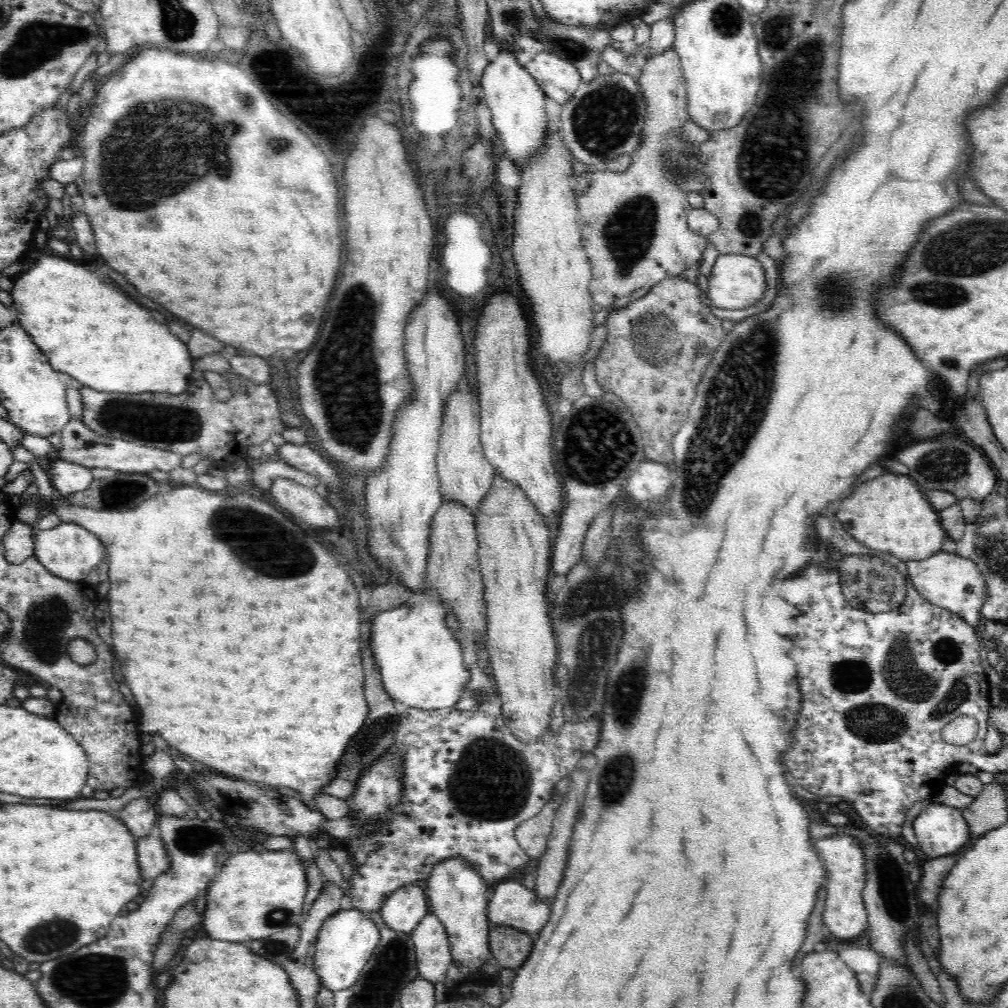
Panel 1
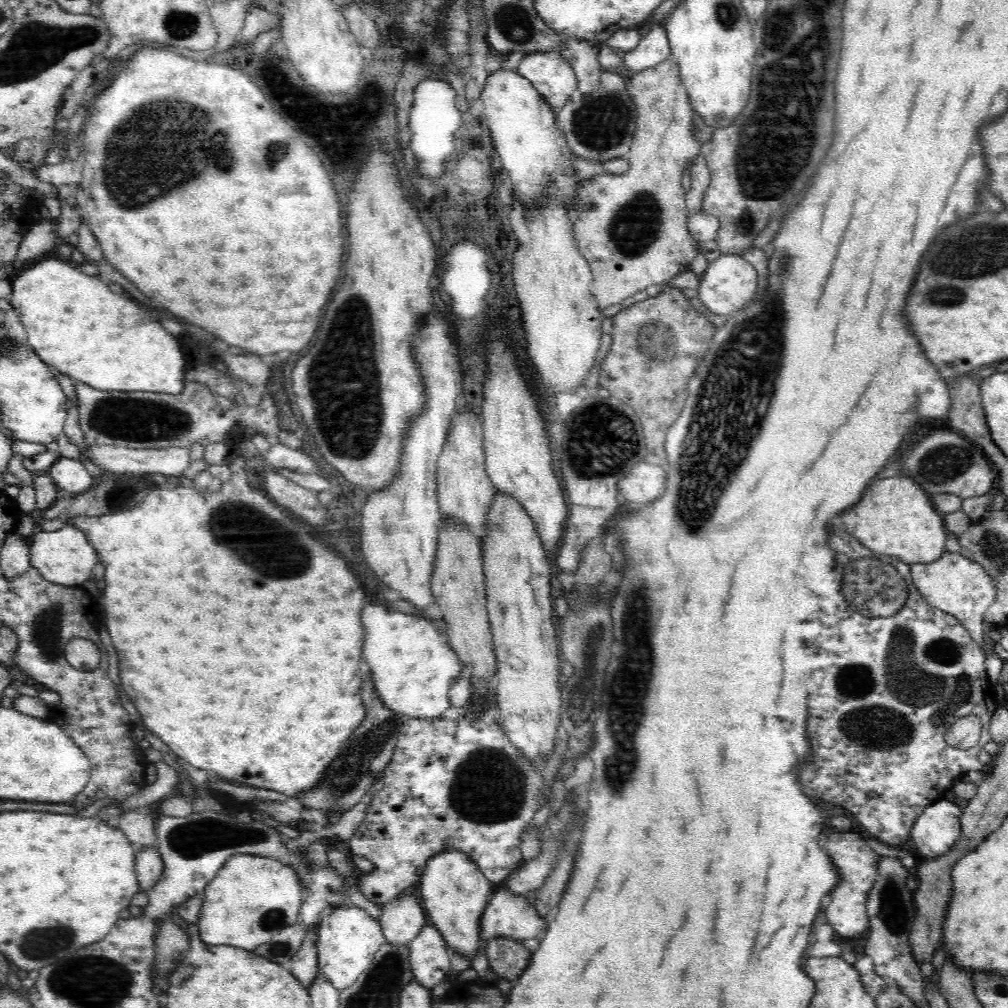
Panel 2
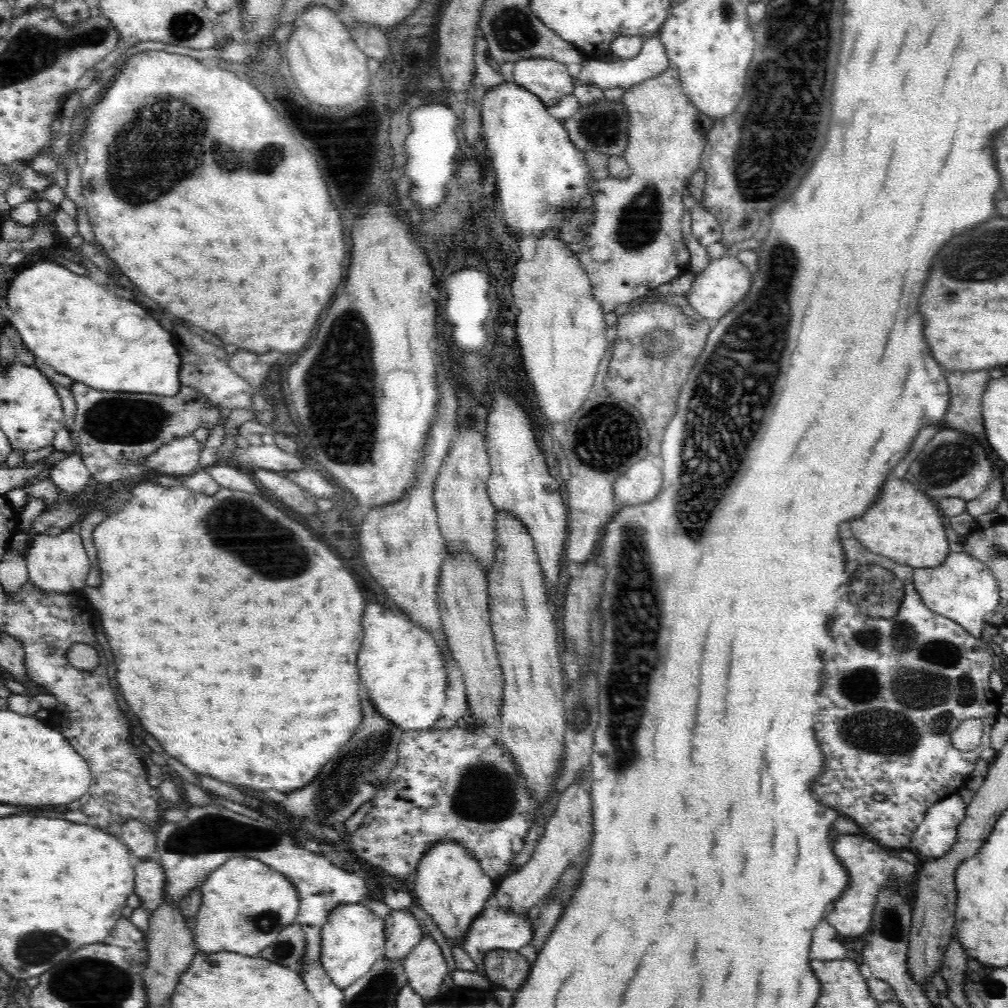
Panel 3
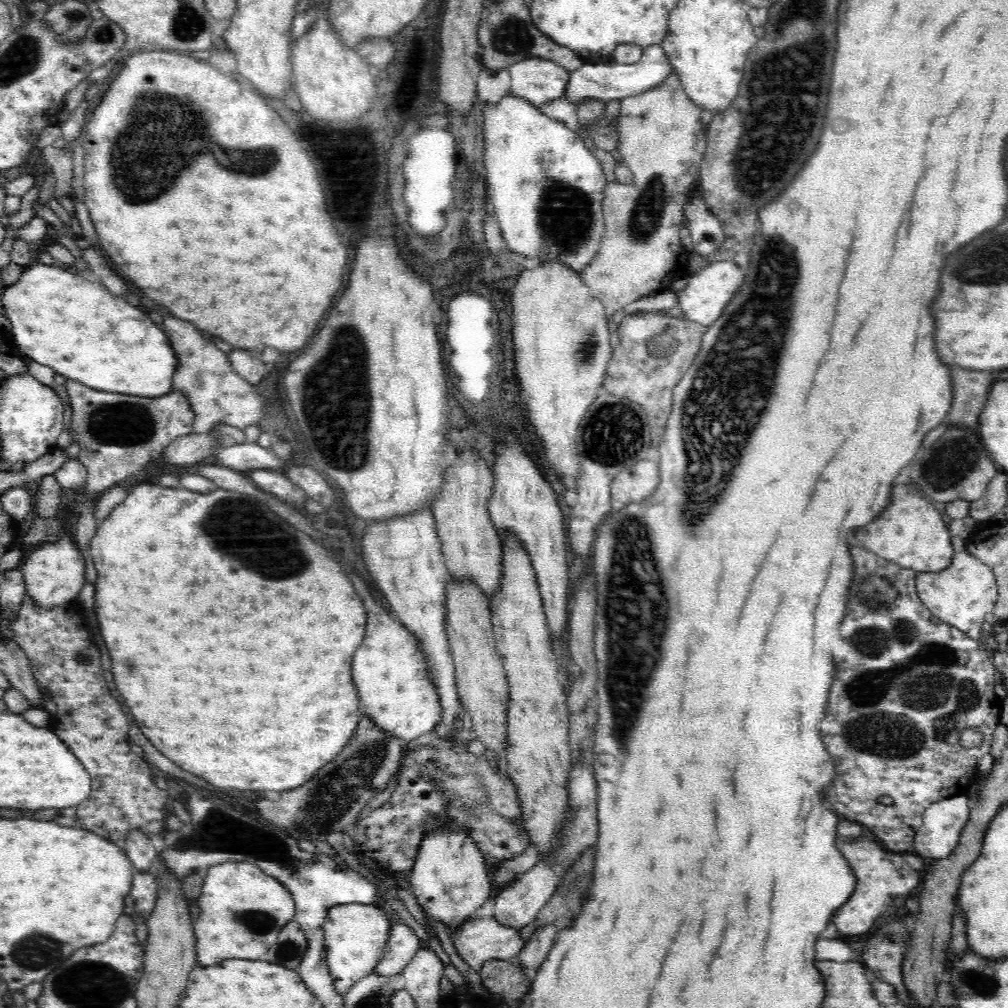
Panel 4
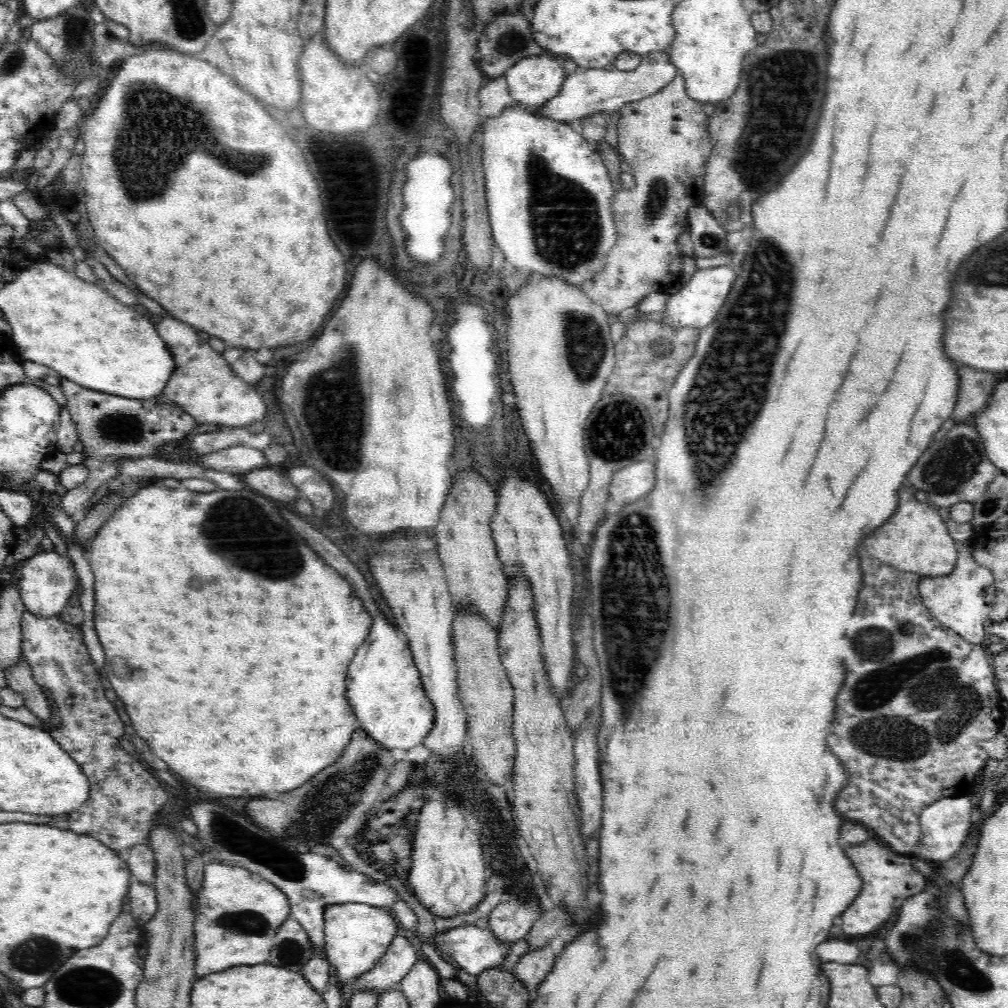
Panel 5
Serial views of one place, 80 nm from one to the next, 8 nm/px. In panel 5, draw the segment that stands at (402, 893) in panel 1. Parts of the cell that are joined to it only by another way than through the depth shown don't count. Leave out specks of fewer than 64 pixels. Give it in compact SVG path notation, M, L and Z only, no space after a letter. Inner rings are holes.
M403 935L394 936L392 944L382 959L370 970L360 975L352 984L353 990L377 990L385 993L414 968L418 962L417 950Z

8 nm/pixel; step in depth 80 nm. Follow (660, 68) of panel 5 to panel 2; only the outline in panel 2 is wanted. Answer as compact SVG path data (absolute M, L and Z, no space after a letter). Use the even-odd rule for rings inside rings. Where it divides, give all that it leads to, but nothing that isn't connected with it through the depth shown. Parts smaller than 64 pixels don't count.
M661 23L650 26L648 33L640 39L638 46L630 52L623 54L623 66L627 68L625 73L618 73L626 81L634 75L640 74L642 70L654 68L662 60L666 60L671 54L665 28Z

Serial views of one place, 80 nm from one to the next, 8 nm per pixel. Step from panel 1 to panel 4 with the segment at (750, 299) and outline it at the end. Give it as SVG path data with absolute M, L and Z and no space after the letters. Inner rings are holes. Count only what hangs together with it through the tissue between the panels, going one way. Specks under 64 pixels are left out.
M733 260L714 261L695 271L688 279L688 284L676 293L678 308L682 310L682 318L706 328L716 322L721 317L724 308L733 299L738 287L743 284L746 273L746 269L737 265Z

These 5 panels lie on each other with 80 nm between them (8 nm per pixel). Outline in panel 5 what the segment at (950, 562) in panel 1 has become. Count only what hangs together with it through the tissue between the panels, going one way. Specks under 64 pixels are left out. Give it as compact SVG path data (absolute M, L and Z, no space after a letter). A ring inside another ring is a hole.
M972 539L958 547L956 568L946 576L924 576L919 581L919 593L925 608L937 618L942 626L959 634L970 644L981 644L984 640L984 620L991 614L996 602L996 587L993 574L974 558Z

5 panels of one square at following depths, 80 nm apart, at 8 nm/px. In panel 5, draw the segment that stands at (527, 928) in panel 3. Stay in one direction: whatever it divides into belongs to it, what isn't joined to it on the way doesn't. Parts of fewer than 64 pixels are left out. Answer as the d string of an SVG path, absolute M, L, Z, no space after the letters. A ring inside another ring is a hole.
M477 926L451 928L429 941L456 968L472 975L499 966L512 948L511 944L500 944L489 928Z

